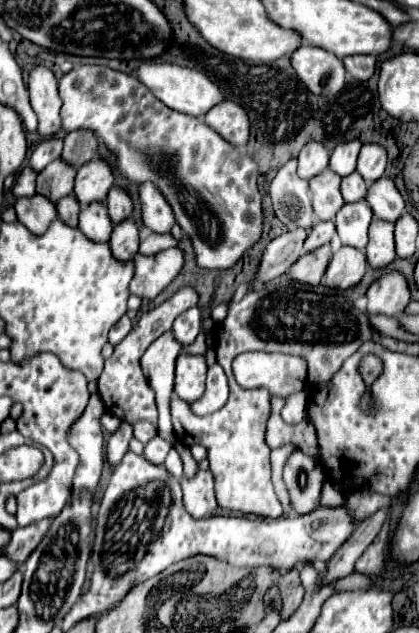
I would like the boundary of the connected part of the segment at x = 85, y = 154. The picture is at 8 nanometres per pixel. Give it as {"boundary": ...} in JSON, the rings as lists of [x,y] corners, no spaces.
{"boundary":[[[71,131],[63,137],[63,143],[65,147],[63,147],[61,159],[75,169],[79,169],[81,165],[97,157],[99,141],[91,131]]]}

